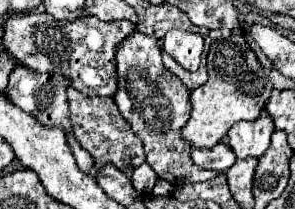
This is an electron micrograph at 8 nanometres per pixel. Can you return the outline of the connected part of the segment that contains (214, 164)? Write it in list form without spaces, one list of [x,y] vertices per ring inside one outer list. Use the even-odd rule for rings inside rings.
[[[219,142],[213,148],[193,148],[191,150],[191,160],[193,164],[197,164],[199,168],[205,170],[215,170],[215,172],[225,172],[233,166],[235,158],[233,152],[229,152],[229,148]]]

